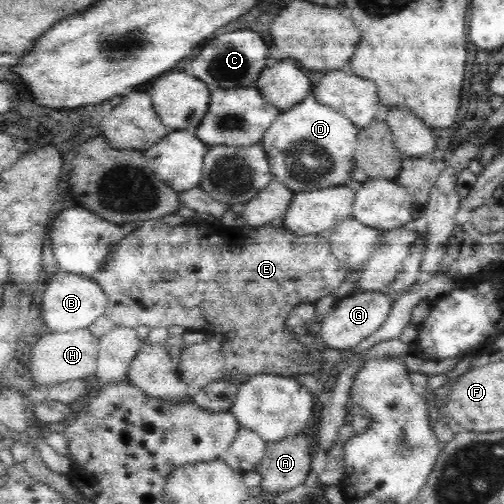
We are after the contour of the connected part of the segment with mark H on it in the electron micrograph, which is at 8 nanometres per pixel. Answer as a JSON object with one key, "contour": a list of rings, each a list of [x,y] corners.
{"contour":[[[76,330],[76,332],[54,332],[54,334],[46,334],[42,336],[34,346],[32,346],[32,358],[26,358],[30,360],[30,366],[26,366],[31,377],[33,378],[33,387],[48,388],[48,386],[56,386],[67,380],[77,379],[80,377],[93,378],[96,367],[97,367],[97,356],[98,356],[98,340],[88,332],[88,330]]]}

